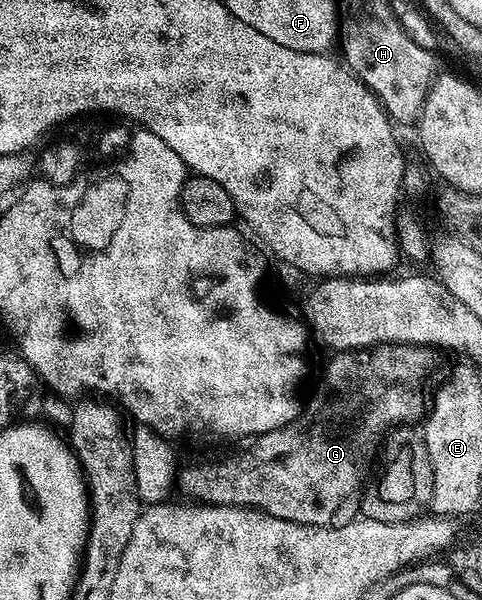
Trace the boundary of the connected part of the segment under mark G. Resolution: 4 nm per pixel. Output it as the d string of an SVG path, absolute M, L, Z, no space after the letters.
M391 344L390 346L372 346L366 350L343 350L332 355L333 358L325 366L321 374L321 383L317 391L309 398L309 403L304 403L303 409L298 413L291 424L287 424L278 430L272 430L266 434L256 435L252 439L250 450L237 454L231 458L225 458L222 462L211 462L199 466L182 465L177 472L175 483L176 493L186 494L188 501L193 504L204 504L206 506L247 506L254 510L261 510L276 518L282 518L288 522L301 522L305 526L342 526L354 521L362 513L361 496L365 493L367 479L371 474L371 467L379 454L379 447L389 431L401 427L408 427L413 421L420 419L427 410L427 390L425 394L425 377L433 366L434 351L427 346L404 346L403 344Z

